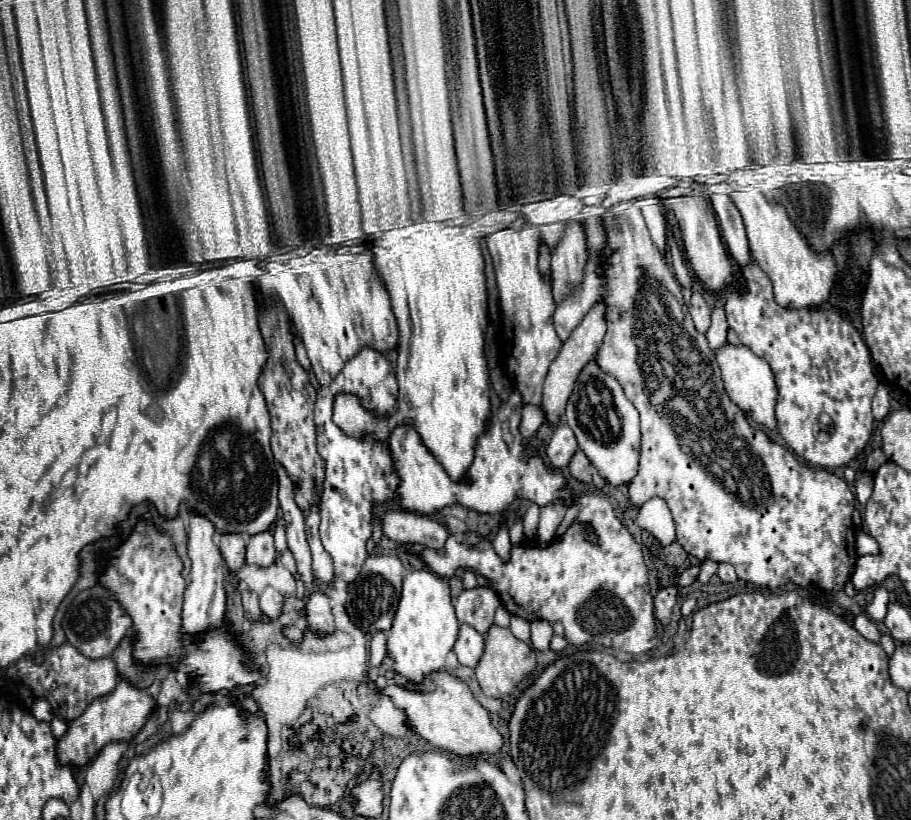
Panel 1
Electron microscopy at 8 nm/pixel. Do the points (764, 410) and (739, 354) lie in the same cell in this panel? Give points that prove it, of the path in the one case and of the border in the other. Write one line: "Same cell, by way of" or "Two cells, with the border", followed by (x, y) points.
Same cell, by way of (765, 395)

